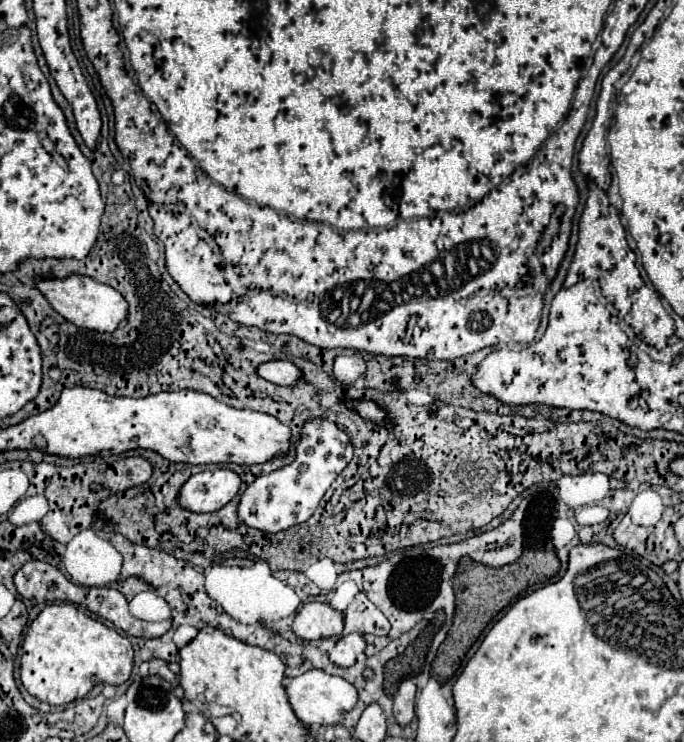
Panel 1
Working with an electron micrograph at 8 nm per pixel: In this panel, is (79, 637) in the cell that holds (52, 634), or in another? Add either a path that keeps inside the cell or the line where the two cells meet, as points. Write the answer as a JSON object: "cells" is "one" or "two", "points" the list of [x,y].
{"cells":"one","points":[[66,633]]}

